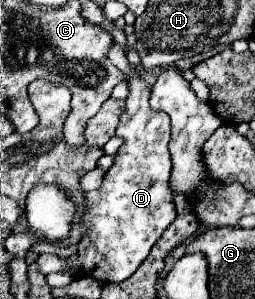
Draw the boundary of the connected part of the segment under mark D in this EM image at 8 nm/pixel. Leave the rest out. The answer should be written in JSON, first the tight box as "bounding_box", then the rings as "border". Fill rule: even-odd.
{"bounding_box":[67,43,175,283],"border":[[[117,43],[113,45],[109,57],[129,77],[127,81],[129,81],[131,95],[125,101],[127,109],[121,115],[121,123],[117,127],[117,137],[123,137],[125,143],[117,151],[115,163],[107,171],[107,175],[103,179],[103,185],[97,191],[91,191],[91,193],[85,195],[87,197],[85,203],[89,207],[89,211],[85,215],[85,225],[89,227],[89,231],[79,241],[77,255],[69,257],[67,261],[79,265],[77,275],[89,275],[89,277],[99,279],[103,283],[117,283],[117,281],[129,279],[137,271],[137,267],[149,255],[149,251],[155,245],[155,241],[173,223],[173,219],[175,219],[175,205],[173,205],[173,193],[171,193],[171,187],[169,187],[169,177],[171,177],[171,159],[169,159],[169,149],[167,149],[167,143],[169,143],[169,117],[163,111],[153,111],[149,107],[149,91],[151,91],[151,87],[129,65],[123,49]]]}

